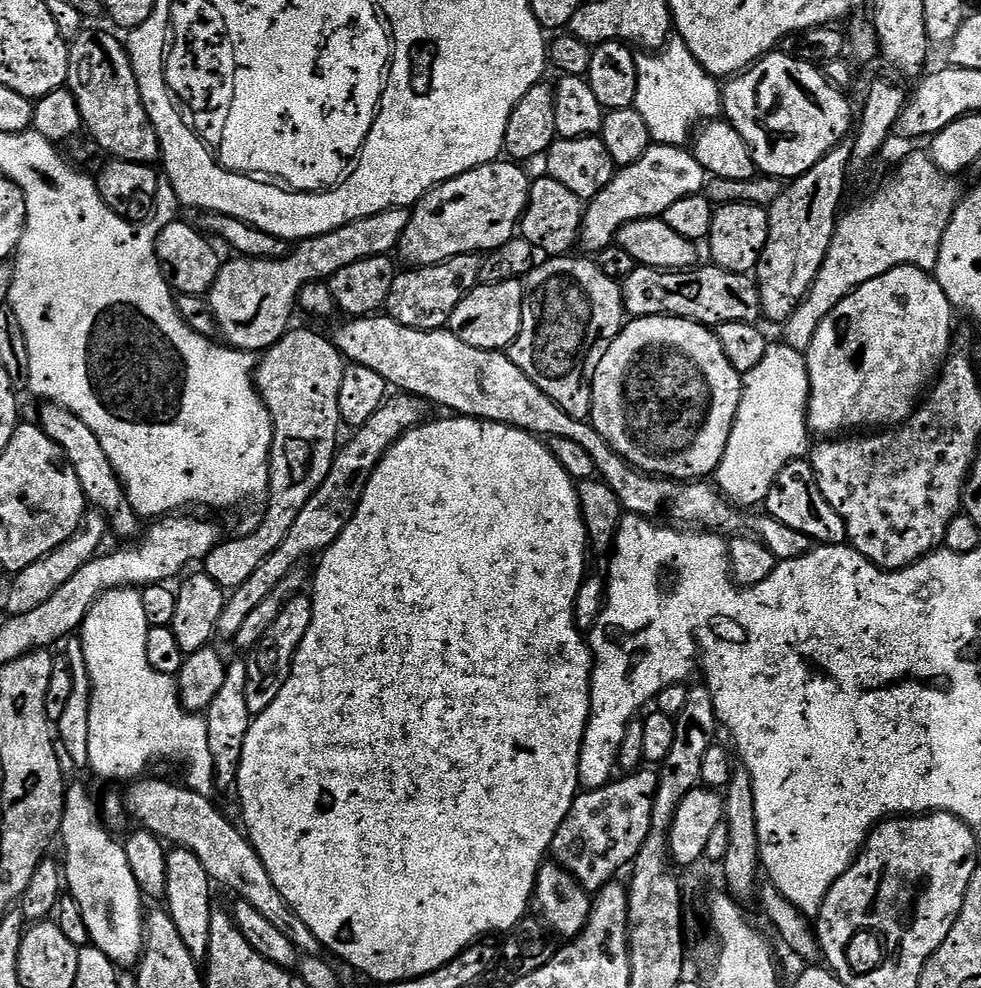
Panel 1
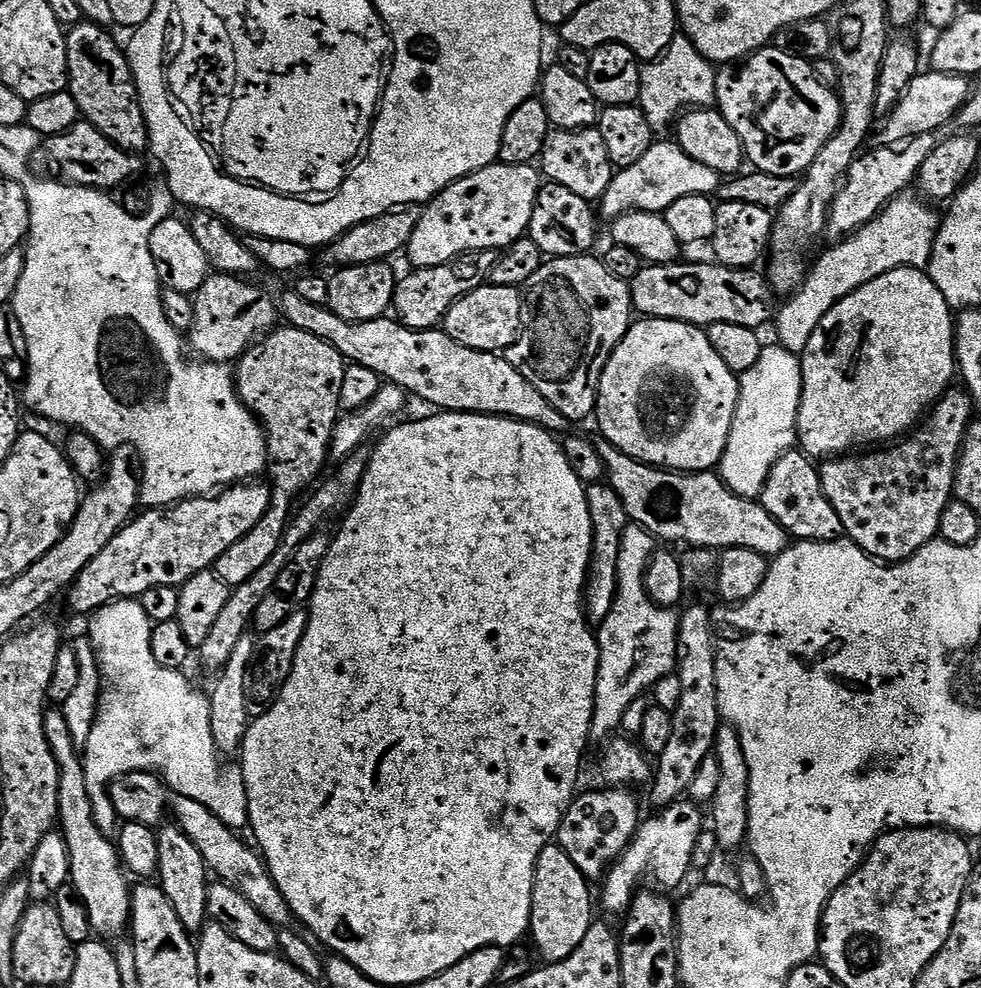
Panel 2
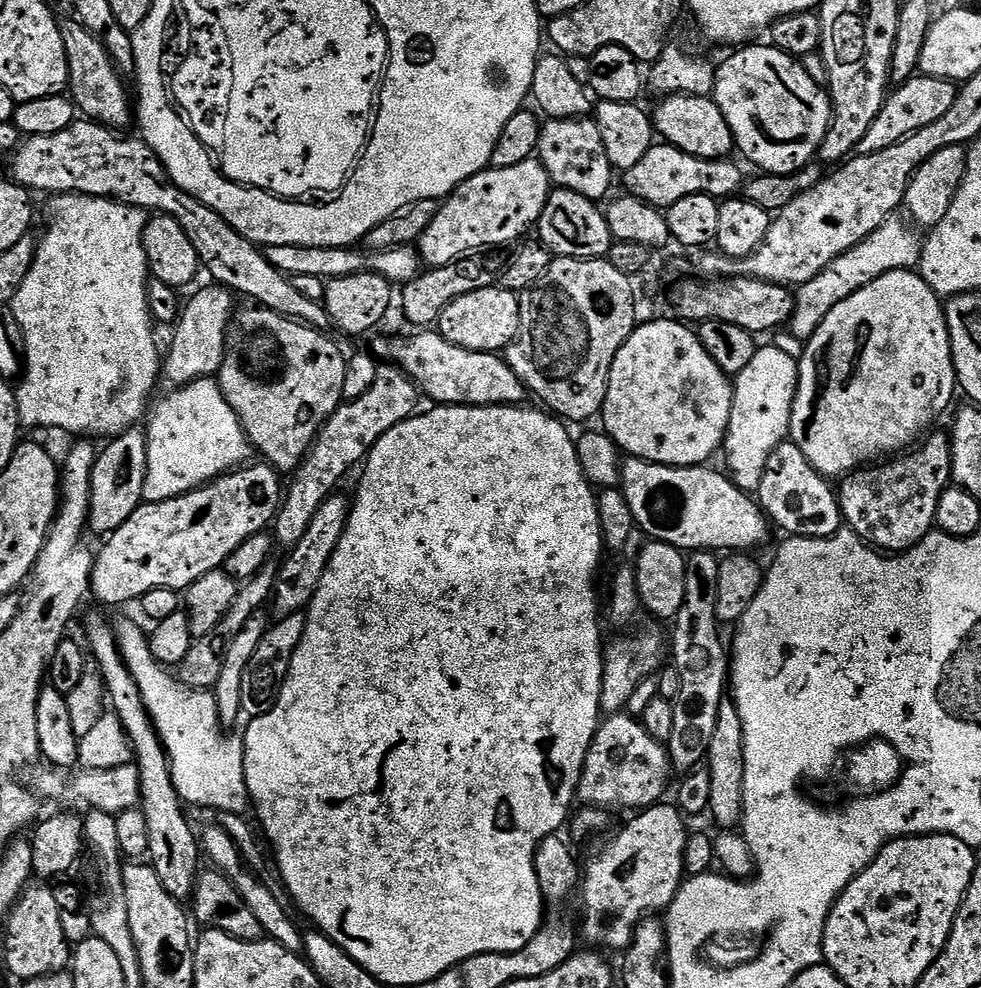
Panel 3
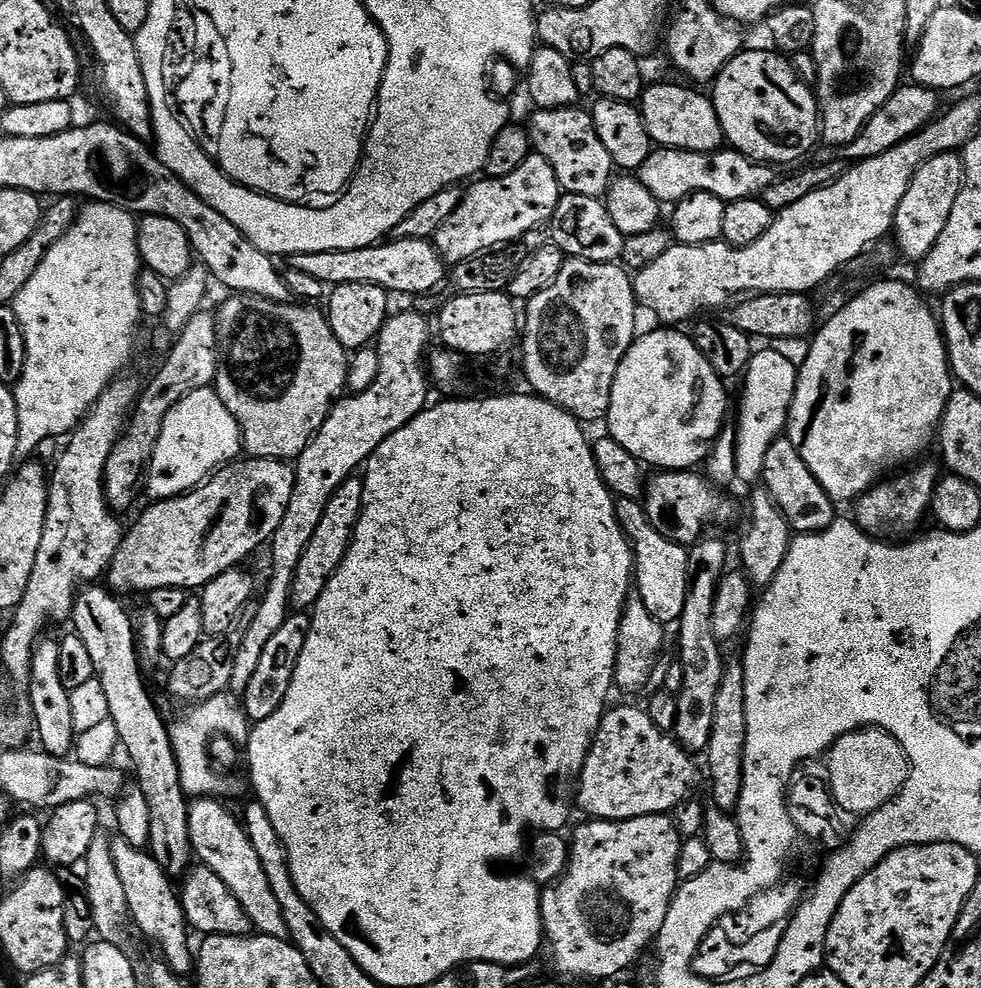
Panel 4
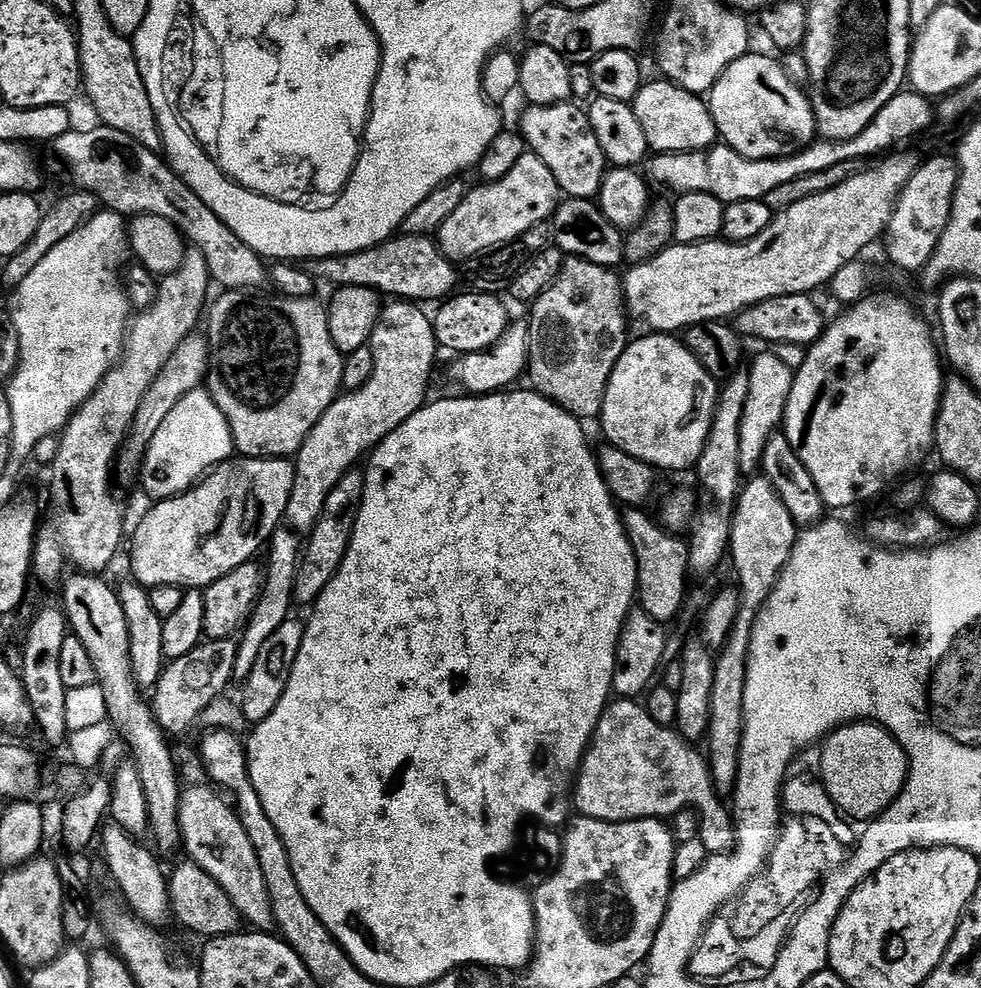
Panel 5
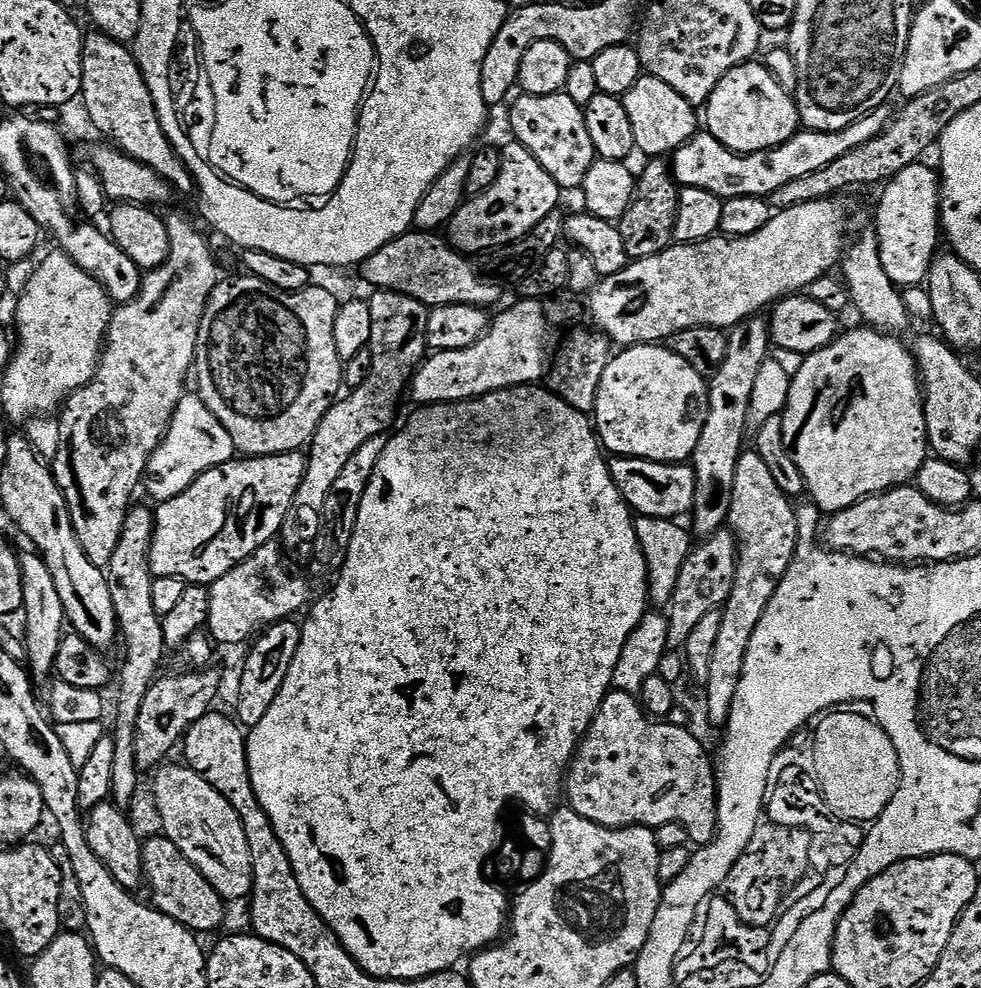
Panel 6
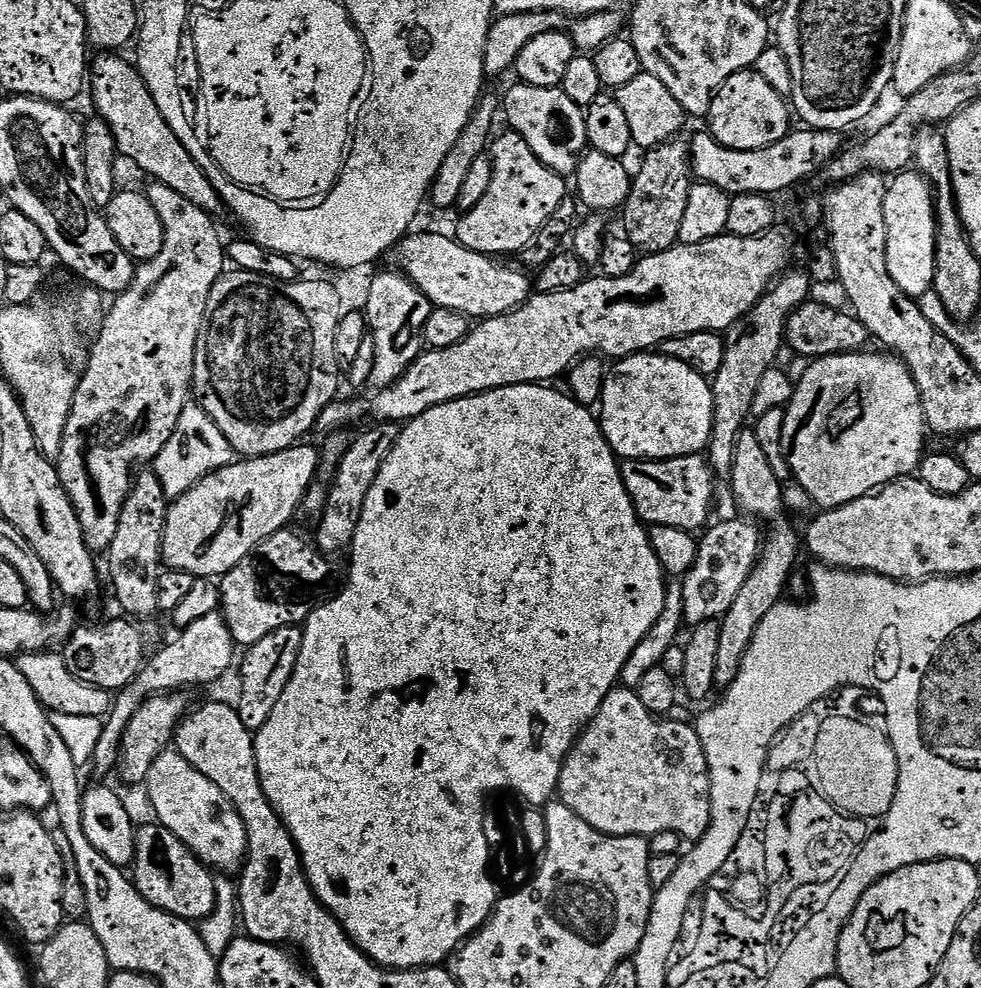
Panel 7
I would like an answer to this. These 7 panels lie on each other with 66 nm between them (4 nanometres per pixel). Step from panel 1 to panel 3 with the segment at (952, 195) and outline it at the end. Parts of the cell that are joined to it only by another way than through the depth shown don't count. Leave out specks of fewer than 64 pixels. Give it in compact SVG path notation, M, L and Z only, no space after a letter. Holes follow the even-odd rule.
M899 218L887 220L885 224L878 226L878 230L874 230L874 234L858 242L858 246L834 258L834 262L830 262L826 270L810 278L810 282L799 285L794 292L796 309L786 325L787 331L792 331L793 338L807 342L818 330L822 318L826 318L826 314L830 314L830 310L834 310L838 302L850 298L850 294L862 290L862 286L874 282L874 278L882 278L882 274L890 274L899 268L915 269L920 263L922 236L919 236L921 233L911 223L908 224L903 224Z

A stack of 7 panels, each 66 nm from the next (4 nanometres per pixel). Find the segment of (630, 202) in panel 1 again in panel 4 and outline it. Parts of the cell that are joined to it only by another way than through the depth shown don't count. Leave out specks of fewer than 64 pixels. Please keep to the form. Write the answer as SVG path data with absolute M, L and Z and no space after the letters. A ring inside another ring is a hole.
M657 147L638 170L642 186L661 202L675 202L695 192L714 194L714 198L725 202L750 200L763 194L777 178L778 172L773 165L754 161L735 150L687 152L681 148Z

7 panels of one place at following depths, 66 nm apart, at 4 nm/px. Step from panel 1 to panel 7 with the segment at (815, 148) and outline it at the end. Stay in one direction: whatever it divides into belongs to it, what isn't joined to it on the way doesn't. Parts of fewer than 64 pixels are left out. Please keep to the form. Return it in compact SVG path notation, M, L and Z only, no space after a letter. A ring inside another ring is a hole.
M755 70L739 72L730 78L712 99L712 105L706 117L707 127L712 137L722 146L734 150L758 150L778 142L782 137L788 135L788 112L790 116L790 104L778 90L774 90L762 78L762 74Z

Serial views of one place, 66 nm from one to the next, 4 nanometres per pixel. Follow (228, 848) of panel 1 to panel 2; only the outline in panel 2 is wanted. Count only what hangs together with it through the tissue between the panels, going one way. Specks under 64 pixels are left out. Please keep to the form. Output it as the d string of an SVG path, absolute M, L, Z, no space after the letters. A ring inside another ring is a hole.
M131 772L125 776L119 776L111 784L111 796L114 810L117 811L121 821L144 824L151 829L165 823L164 816L170 806L177 819L175 820L177 827L180 827L194 842L194 846L197 846L209 871L219 881L234 885L251 902L251 905L277 928L289 925L287 923L293 919L292 911L285 896L278 890L277 884L269 874L263 857L251 845L246 846L233 833L235 831L229 825L222 823L206 806L195 802L194 799L176 794L155 772Z

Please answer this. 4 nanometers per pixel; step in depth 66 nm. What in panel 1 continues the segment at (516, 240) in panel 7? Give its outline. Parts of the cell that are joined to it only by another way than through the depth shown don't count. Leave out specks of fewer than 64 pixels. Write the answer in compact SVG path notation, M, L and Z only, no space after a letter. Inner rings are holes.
M497 158L491 160L488 164L478 166L474 170L470 170L466 174L458 174L458 178L450 178L446 182L437 184L436 187L430 189L418 203L411 209L412 217L406 228L406 234L402 234L400 246L398 249L399 255L404 255L409 265L423 266L426 264L443 264L445 260L454 258L455 256L471 256L473 254L487 254L493 252L495 248L501 248L504 243L517 235L520 219L524 216L524 211L528 205L528 190L530 187L530 176L523 172L519 163L513 162L507 158Z

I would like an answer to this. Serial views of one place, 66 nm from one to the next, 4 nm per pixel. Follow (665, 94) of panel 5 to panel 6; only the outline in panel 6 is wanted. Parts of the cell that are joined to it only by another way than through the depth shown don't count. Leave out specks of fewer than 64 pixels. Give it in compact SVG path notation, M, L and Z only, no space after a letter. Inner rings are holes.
M642 74L622 99L626 106L626 115L630 117L630 126L634 129L637 149L641 153L644 151L645 157L667 157L692 139L698 131L698 112L694 105L682 98L682 94L674 90L674 86L666 86L666 82L658 78Z

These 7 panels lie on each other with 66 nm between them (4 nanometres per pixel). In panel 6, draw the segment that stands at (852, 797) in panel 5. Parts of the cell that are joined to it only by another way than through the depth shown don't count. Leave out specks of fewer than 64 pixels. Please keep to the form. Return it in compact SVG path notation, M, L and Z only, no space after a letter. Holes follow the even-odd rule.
M833 716L822 723L816 744L816 768L829 803L843 815L876 816L896 786L896 764L900 759L893 740L857 716Z

